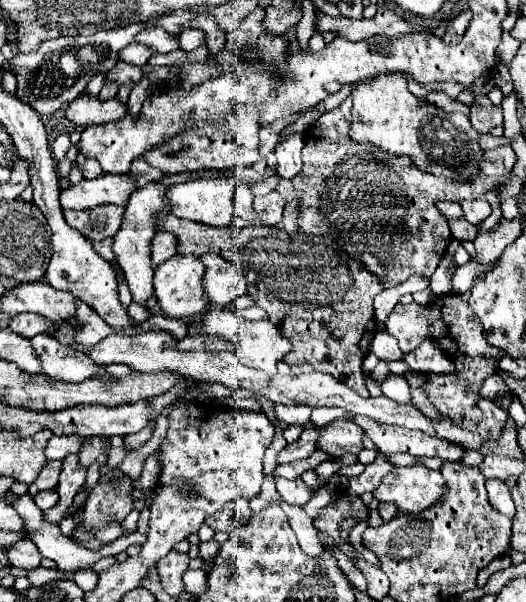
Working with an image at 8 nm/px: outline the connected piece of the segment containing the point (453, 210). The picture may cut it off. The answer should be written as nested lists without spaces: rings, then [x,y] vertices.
[[[438,201],[438,211],[440,211],[446,219],[458,219],[458,217],[462,217],[462,209],[460,209],[460,205],[458,205],[458,203]]]

